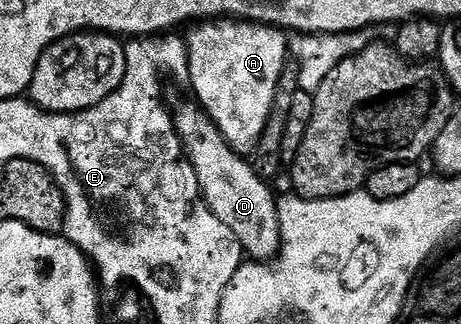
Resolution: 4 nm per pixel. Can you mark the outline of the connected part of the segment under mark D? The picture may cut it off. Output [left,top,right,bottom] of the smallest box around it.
[174,100,282,263]

